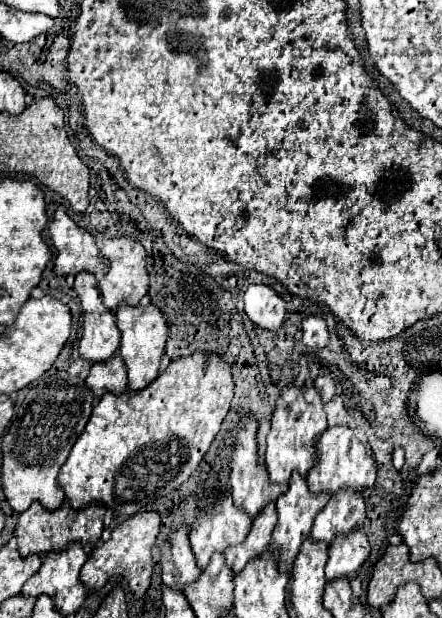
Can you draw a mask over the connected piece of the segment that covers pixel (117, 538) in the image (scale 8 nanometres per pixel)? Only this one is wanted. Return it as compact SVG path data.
M141 512L141 514L135 514L133 518L125 520L123 524L119 524L111 532L109 542L103 542L101 548L95 548L91 552L91 558L87 558L87 562L81 570L81 576L79 576L83 586L97 592L109 582L109 578L123 576L129 582L131 592L137 598L143 598L143 594L149 588L149 578L151 578L151 568L153 568L151 550L155 546L157 534L159 534L159 522L161 522L161 518L157 512Z

